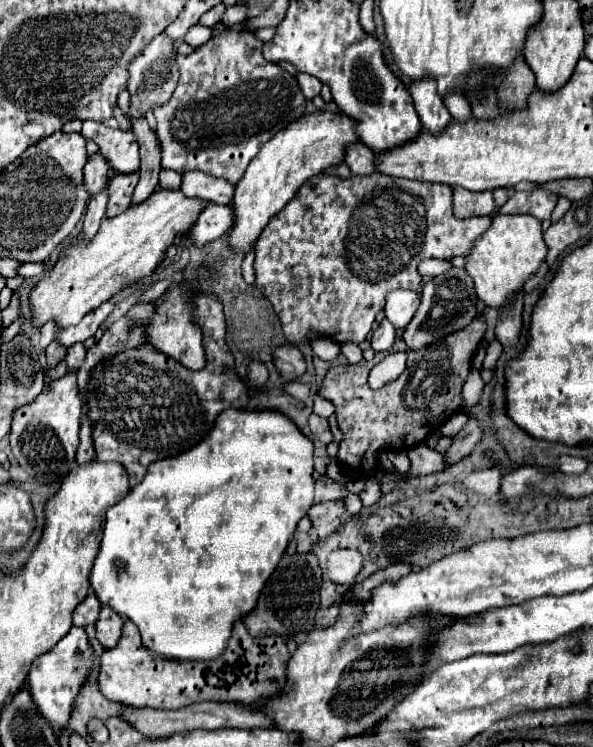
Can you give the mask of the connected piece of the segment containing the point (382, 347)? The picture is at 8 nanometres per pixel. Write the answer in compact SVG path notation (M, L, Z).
M382 319L378 329L372 333L370 345L374 351L388 351L394 345L394 337L396 337L396 329L388 319Z

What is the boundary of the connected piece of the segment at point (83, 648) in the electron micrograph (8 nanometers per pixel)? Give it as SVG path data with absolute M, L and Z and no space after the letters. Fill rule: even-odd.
M72 627L68 635L64 635L48 653L36 657L36 661L32 663L32 669L28 675L30 693L34 697L34 703L38 705L38 711L50 723L54 723L56 729L66 725L70 717L72 701L76 699L90 665L92 665L92 647L88 643L84 627Z

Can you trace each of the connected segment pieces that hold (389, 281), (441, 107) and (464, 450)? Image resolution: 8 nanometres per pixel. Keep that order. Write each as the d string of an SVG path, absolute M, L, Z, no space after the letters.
M372 173L372 175L350 175L348 179L342 179L338 175L318 175L312 177L298 189L298 193L292 197L290 205L286 205L278 215L270 219L266 229L260 233L256 241L256 287L262 291L262 295L274 305L274 311L278 313L282 321L284 335L290 343L306 341L306 335L310 331L316 331L322 337L330 337L336 343L362 343L366 335L372 329L372 323L378 315L378 311L384 309L384 297L386 293L394 289L418 289L422 277L418 275L418 263L424 259L452 259L456 255L466 255L474 241L490 227L490 217L466 217L466 219L456 219L452 213L452 189L448 185L430 185L424 181L402 181L396 177L386 177L384 173Z
M432 77L414 79L410 85L410 93L422 125L428 127L432 133L438 133L440 129L444 129L446 123L452 119L452 115L448 113L442 97L436 91L434 79Z
M470 417L470 421L464 425L464 429L460 429L460 433L452 439L452 445L444 453L446 469L456 461L460 461L462 457L466 457L480 439L482 439L482 427L474 417Z

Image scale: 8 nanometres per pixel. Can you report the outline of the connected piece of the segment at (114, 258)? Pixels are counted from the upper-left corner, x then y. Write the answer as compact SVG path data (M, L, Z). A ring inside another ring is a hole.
M158 189L140 205L132 205L130 209L126 209L124 213L120 213L116 217L104 217L94 239L84 241L80 235L74 237L60 251L58 261L30 289L28 297L30 297L30 321L32 321L32 325L36 329L48 321L54 321L62 329L66 329L70 325L78 325L86 313L94 311L96 307L100 307L102 303L112 299L122 289L136 283L138 279L150 275L158 267L158 263L162 261L166 249L174 243L174 237L184 235L196 223L198 215L202 213L202 207L206 203L208 201L204 201L200 197L186 197L180 189Z

